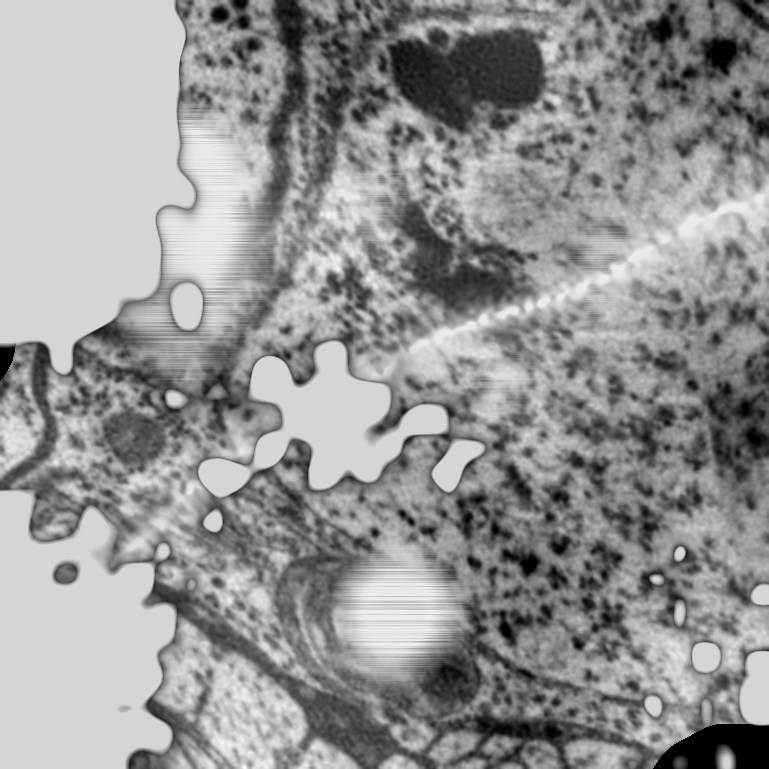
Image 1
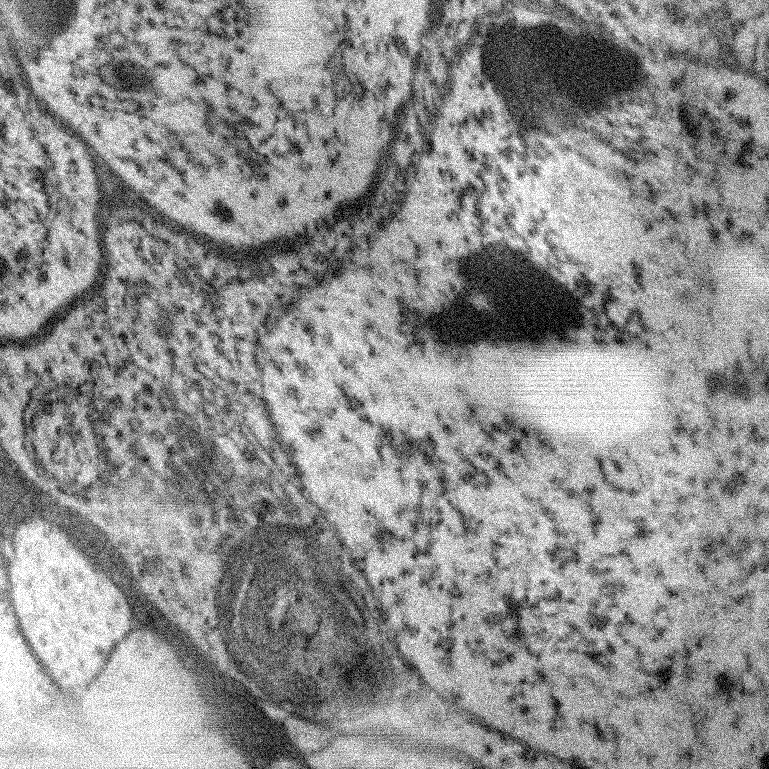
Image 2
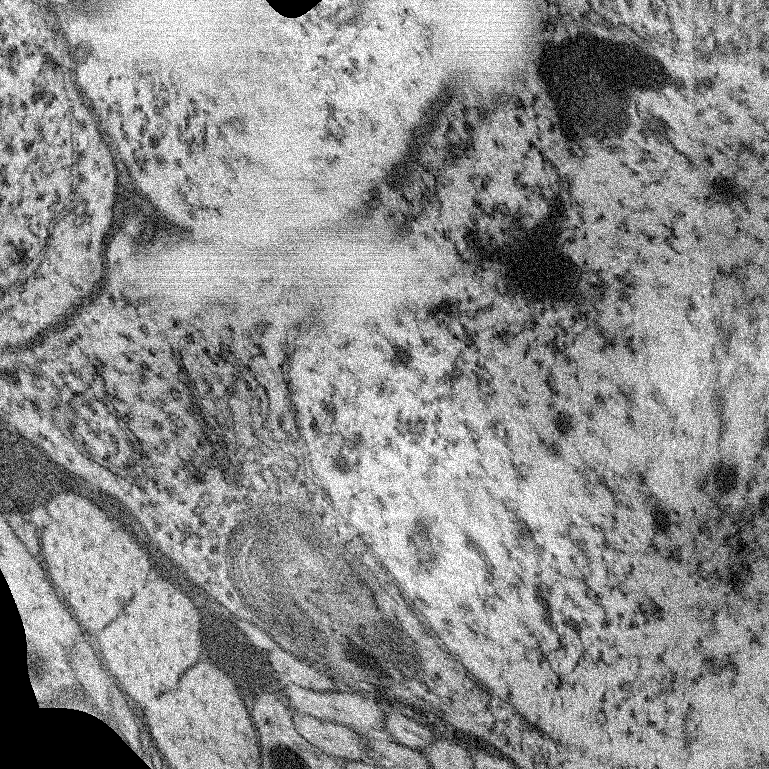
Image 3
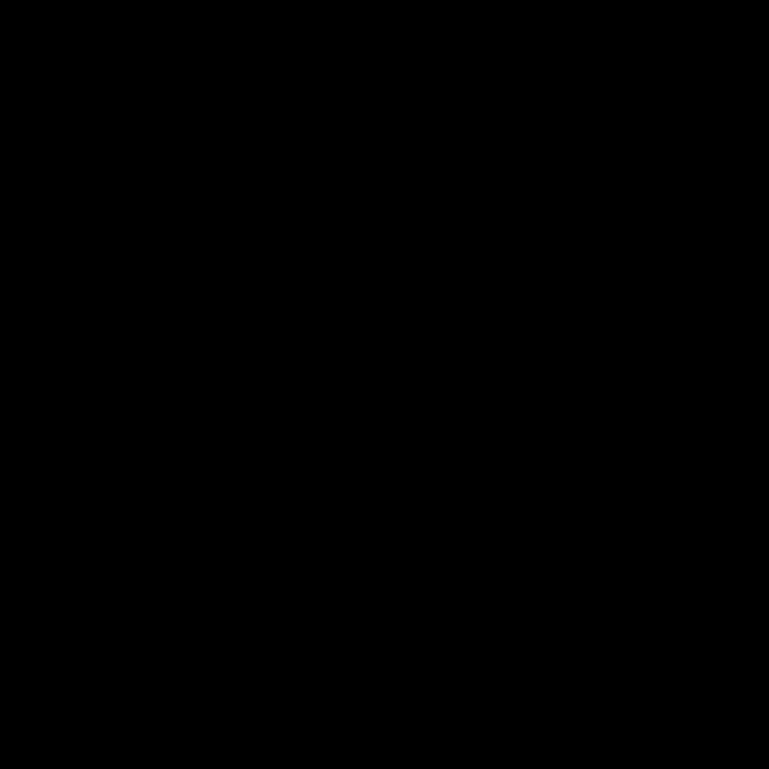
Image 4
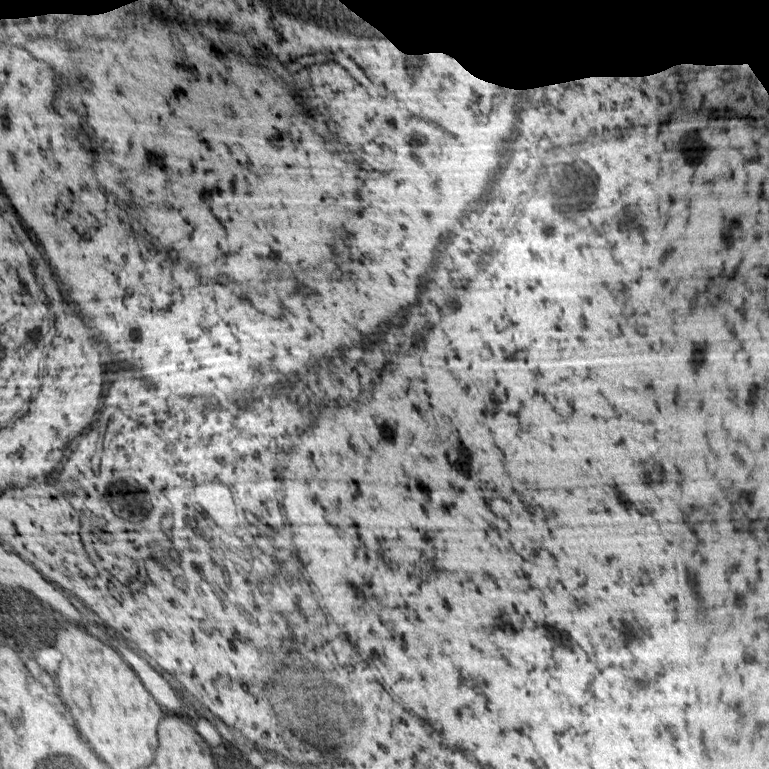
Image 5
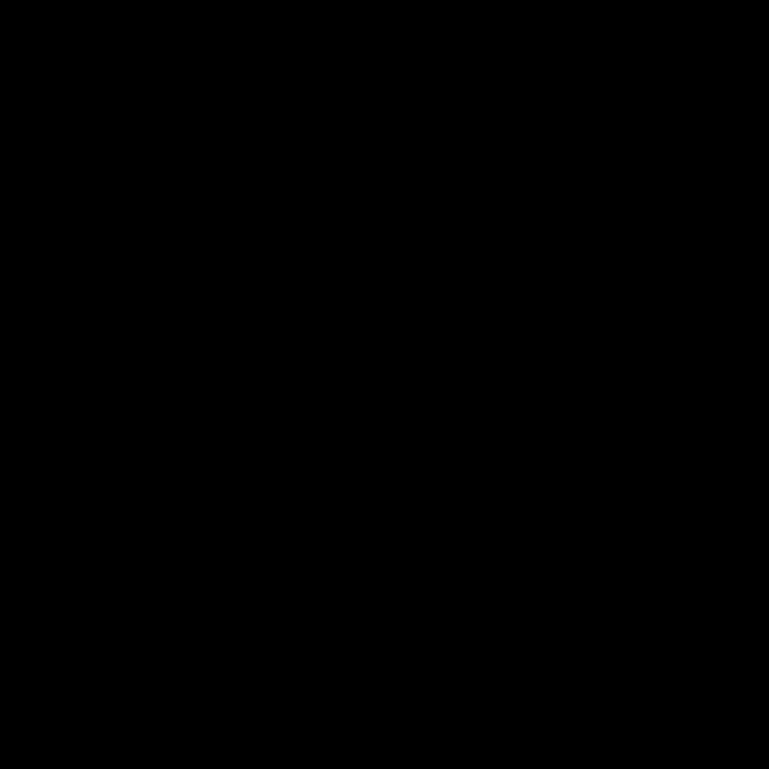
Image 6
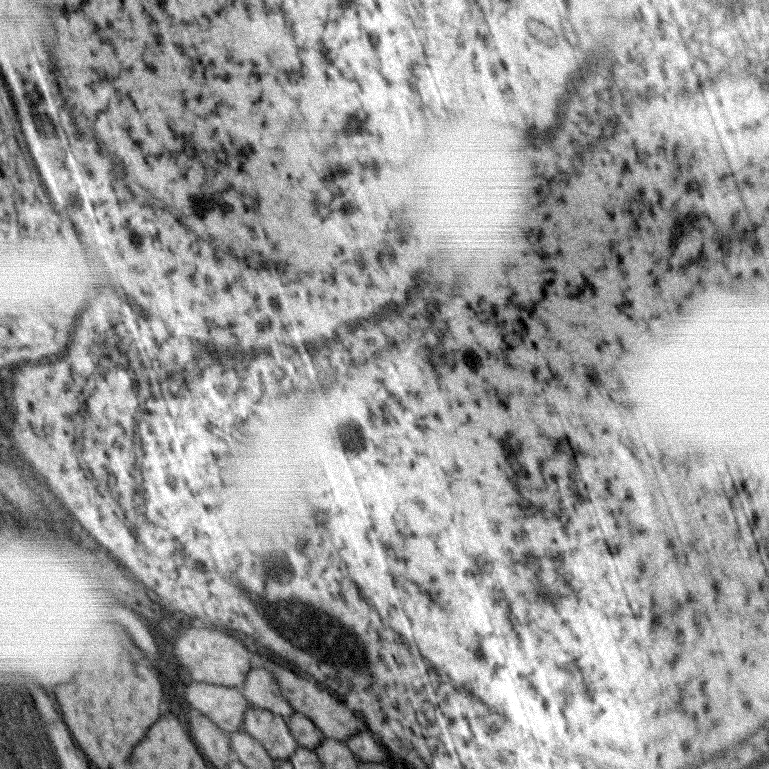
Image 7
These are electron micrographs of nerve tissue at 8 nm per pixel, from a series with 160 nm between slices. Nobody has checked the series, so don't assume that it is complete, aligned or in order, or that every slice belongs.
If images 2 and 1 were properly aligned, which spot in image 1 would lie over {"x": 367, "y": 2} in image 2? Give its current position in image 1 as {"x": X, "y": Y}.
{"x": 228, "y": 42}

